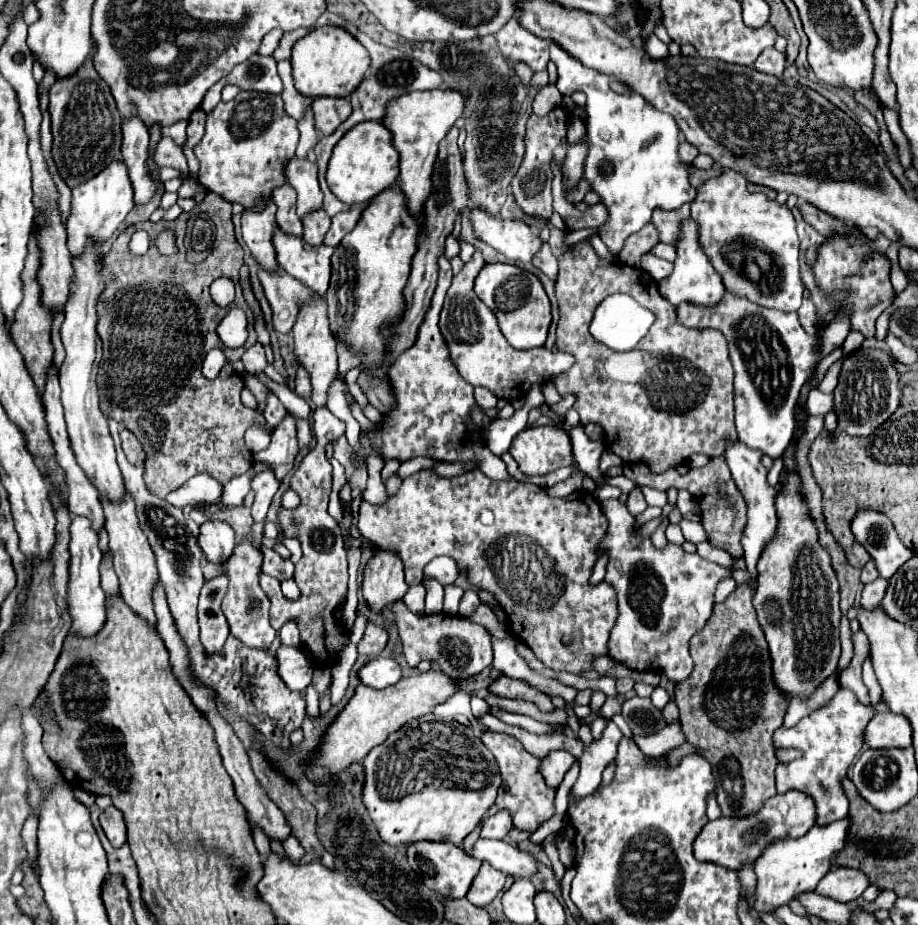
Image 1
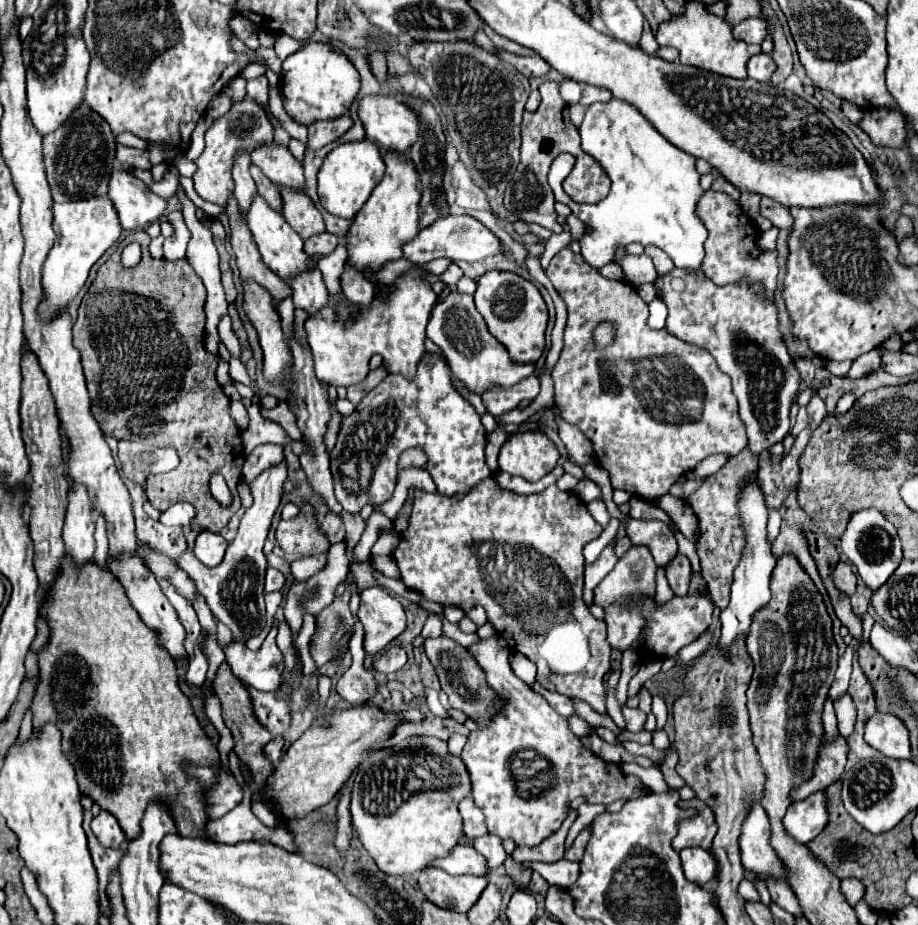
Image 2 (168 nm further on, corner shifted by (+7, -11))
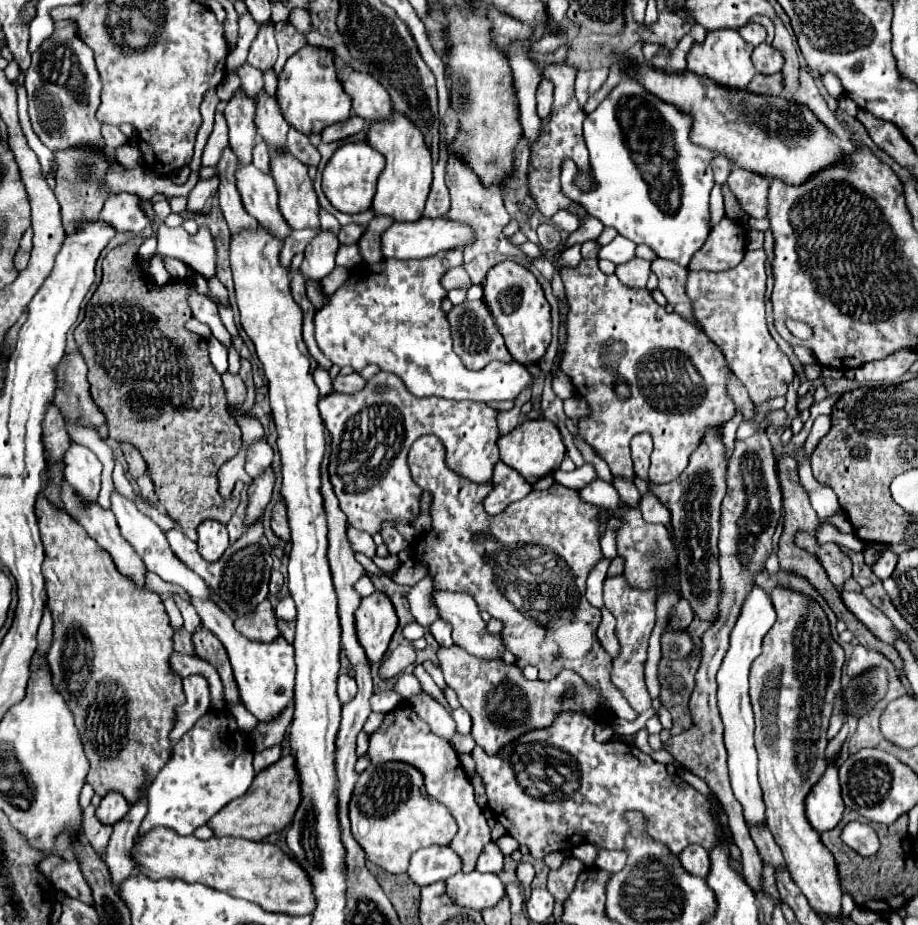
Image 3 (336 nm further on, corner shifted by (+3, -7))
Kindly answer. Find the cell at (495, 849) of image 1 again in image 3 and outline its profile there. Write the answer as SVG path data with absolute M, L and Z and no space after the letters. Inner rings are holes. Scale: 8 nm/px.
M431 845L425 849L419 849L413 857L411 857L411 865L409 865L409 877L417 883L417 885L429 885L435 881L445 881L447 877L455 875L461 871L461 857L449 849L449 845L439 847L439 845Z

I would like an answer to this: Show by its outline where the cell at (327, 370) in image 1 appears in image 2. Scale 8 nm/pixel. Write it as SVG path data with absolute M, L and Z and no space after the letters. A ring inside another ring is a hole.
M317 265L315 269L309 269L307 273L295 277L295 281L291 281L291 289L295 307L303 307L309 313L319 311L327 303L327 287Z

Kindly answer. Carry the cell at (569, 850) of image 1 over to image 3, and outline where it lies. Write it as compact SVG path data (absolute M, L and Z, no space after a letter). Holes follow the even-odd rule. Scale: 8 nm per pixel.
M503 835L503 837L497 841L497 845L499 845L499 849L503 851L503 855L505 855L505 857L511 857L511 853L519 849L517 839L513 839L511 835Z

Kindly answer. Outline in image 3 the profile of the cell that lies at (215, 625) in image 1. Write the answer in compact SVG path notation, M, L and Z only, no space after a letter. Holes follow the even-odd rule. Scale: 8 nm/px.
M203 675L185 677L183 691L187 701L177 709L177 723L169 735L173 743L177 743L179 737L187 733L195 725L195 721L209 711L209 683Z

